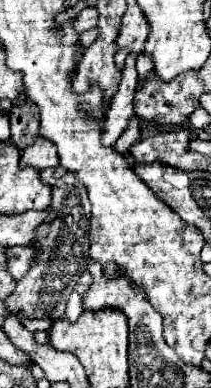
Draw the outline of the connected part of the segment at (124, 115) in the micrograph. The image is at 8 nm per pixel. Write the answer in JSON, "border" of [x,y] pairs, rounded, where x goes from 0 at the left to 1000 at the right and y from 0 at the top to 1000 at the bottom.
{"border":[[[630,139],[602,144],[564,232],[536,247],[526,273],[498,289],[498,320],[488,320],[488,345],[479,345],[488,376],[545,376],[545,366],[564,361],[564,345],[583,345],[583,335],[602,335],[602,314],[640,299],[640,289],[630,289],[630,242],[649,227],[640,149],[649,144],[630,144]]]}

